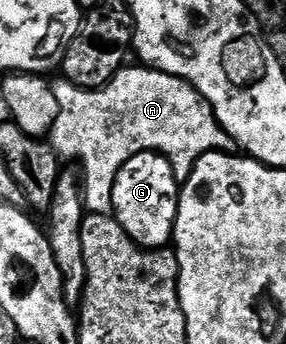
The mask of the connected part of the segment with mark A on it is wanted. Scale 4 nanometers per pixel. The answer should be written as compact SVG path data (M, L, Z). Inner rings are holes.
M123 66L105 87L97 90L79 88L64 77L57 77L51 83L55 98L59 101L59 115L47 134L47 139L62 160L79 164L83 176L83 206L86 212L94 215L108 215L112 212L115 177L119 169L123 169L123 165L127 165L127 161L139 153L158 151L165 155L175 169L178 184L183 184L199 157L209 151L233 153L238 150L237 142L226 133L215 117L212 105L190 85L189 80L163 73L156 67L136 66Z

